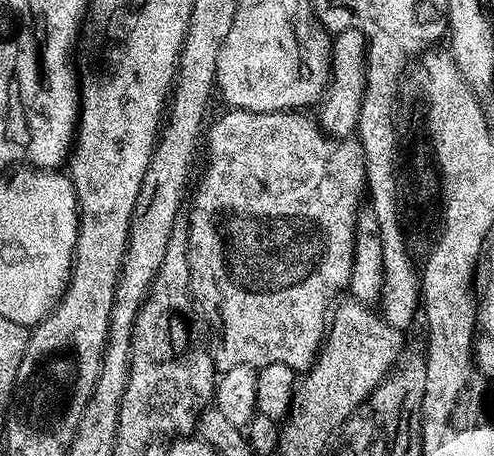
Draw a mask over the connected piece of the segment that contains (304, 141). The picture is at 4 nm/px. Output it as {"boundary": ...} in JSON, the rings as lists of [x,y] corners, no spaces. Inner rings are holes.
{"boundary":[[[230,108],[213,126],[208,126],[203,145],[209,148],[209,162],[205,165],[205,178],[193,193],[193,206],[189,209],[189,291],[193,294],[196,308],[204,324],[217,338],[212,338],[213,363],[218,370],[250,365],[252,369],[262,369],[271,363],[287,363],[294,371],[308,370],[317,360],[318,353],[327,332],[327,310],[329,301],[338,300],[337,292],[344,290],[351,279],[351,259],[353,258],[353,225],[357,221],[357,211],[361,195],[366,188],[367,162],[361,150],[360,140],[330,137],[316,120],[313,121],[301,111],[283,113],[252,113],[246,109]]]}

